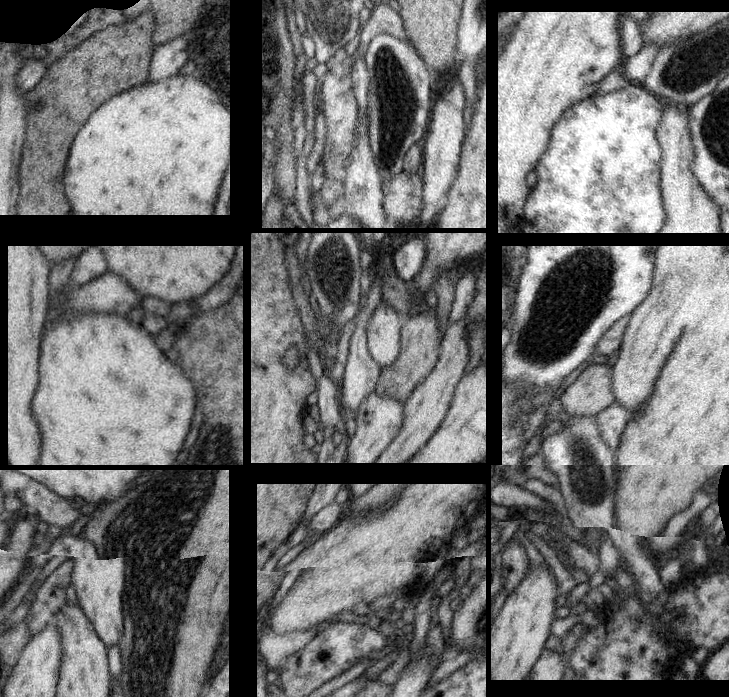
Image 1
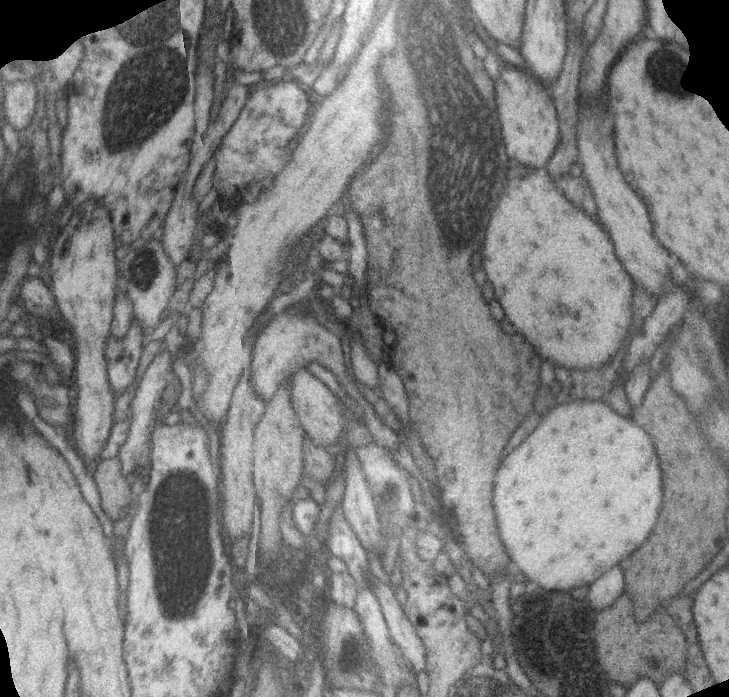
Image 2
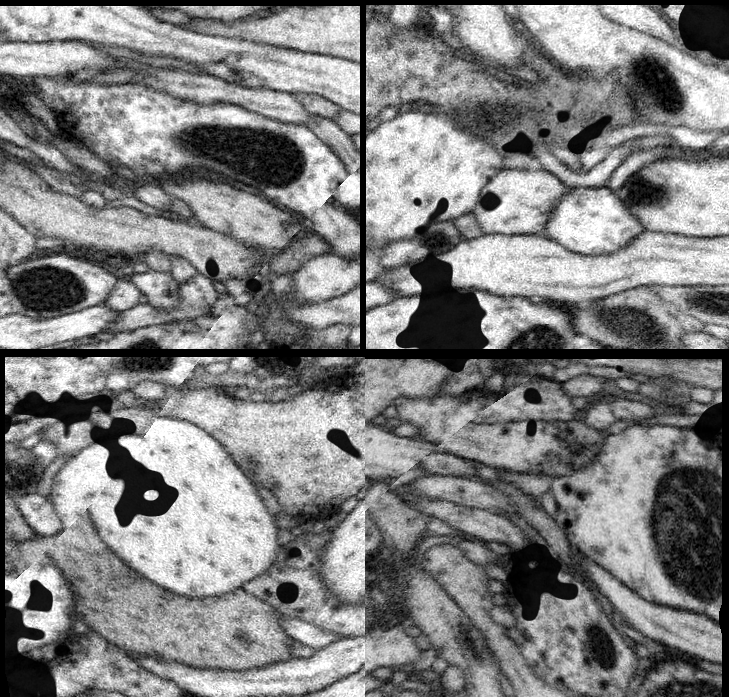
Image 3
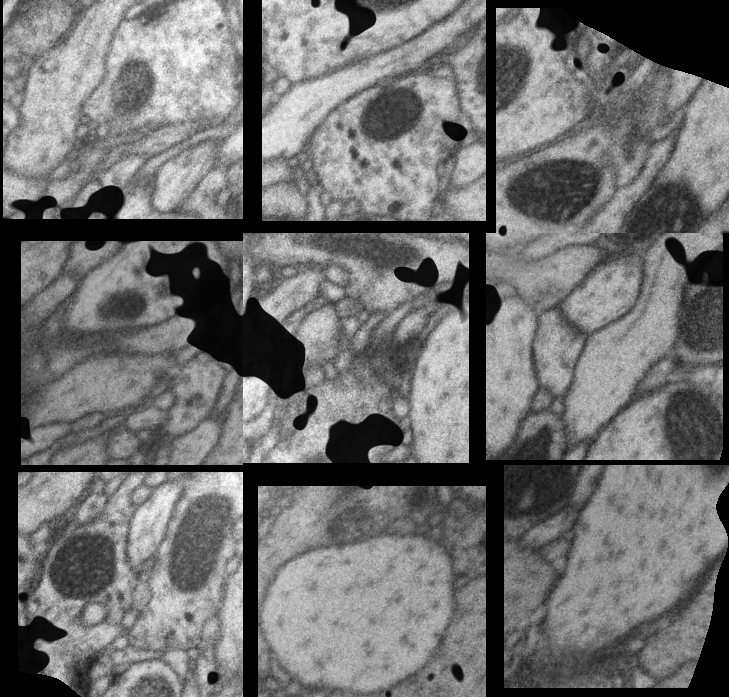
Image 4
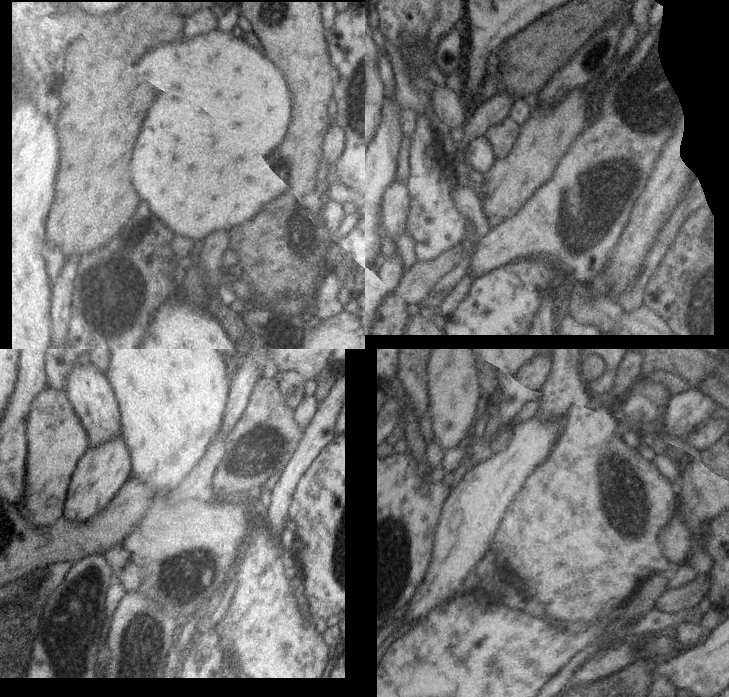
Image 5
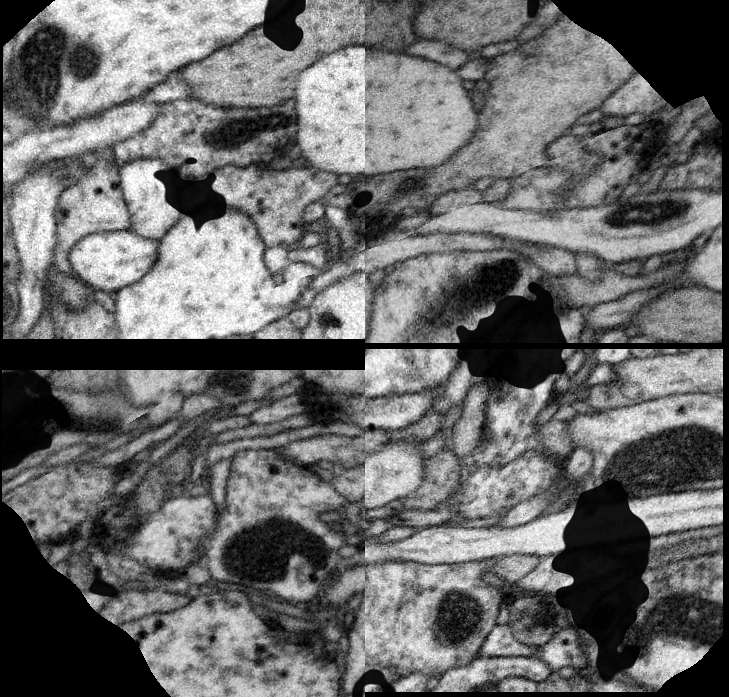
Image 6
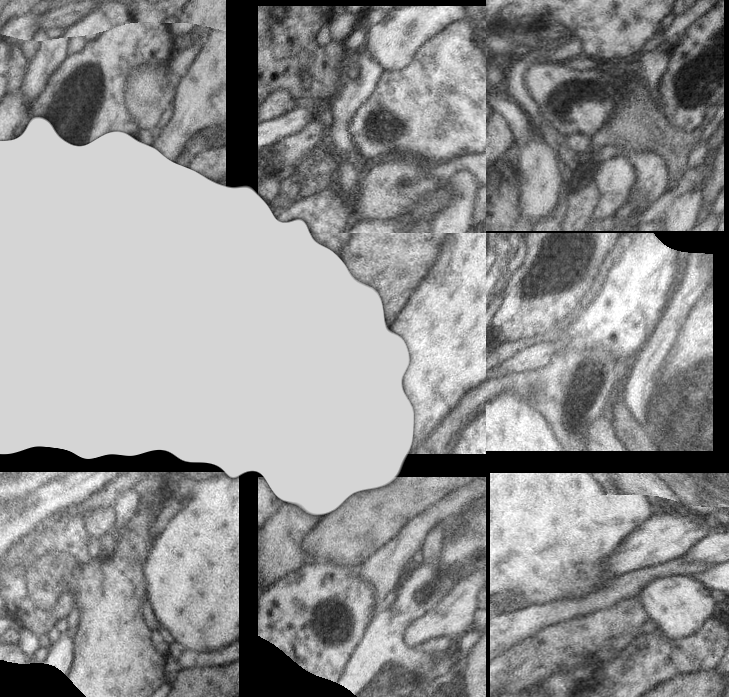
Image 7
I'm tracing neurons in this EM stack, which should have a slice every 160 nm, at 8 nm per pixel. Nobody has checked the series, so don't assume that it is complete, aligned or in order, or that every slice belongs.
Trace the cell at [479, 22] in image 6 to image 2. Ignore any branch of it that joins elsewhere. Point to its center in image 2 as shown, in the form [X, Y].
[654, 649]

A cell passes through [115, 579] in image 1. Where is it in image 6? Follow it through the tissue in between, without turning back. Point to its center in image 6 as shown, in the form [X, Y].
[152, 197]

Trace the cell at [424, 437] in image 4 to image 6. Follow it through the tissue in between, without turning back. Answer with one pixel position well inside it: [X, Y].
[209, 288]

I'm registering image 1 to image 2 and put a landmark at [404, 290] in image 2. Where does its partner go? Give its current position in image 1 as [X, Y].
[283, 443]

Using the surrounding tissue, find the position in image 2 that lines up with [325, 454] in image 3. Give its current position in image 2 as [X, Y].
[470, 375]

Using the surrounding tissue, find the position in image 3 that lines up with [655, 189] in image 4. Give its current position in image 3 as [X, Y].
[691, 177]

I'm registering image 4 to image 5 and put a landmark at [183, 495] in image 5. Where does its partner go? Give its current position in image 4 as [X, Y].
[510, 258]

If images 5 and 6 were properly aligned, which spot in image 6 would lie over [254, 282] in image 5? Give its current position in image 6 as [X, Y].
[322, 222]

